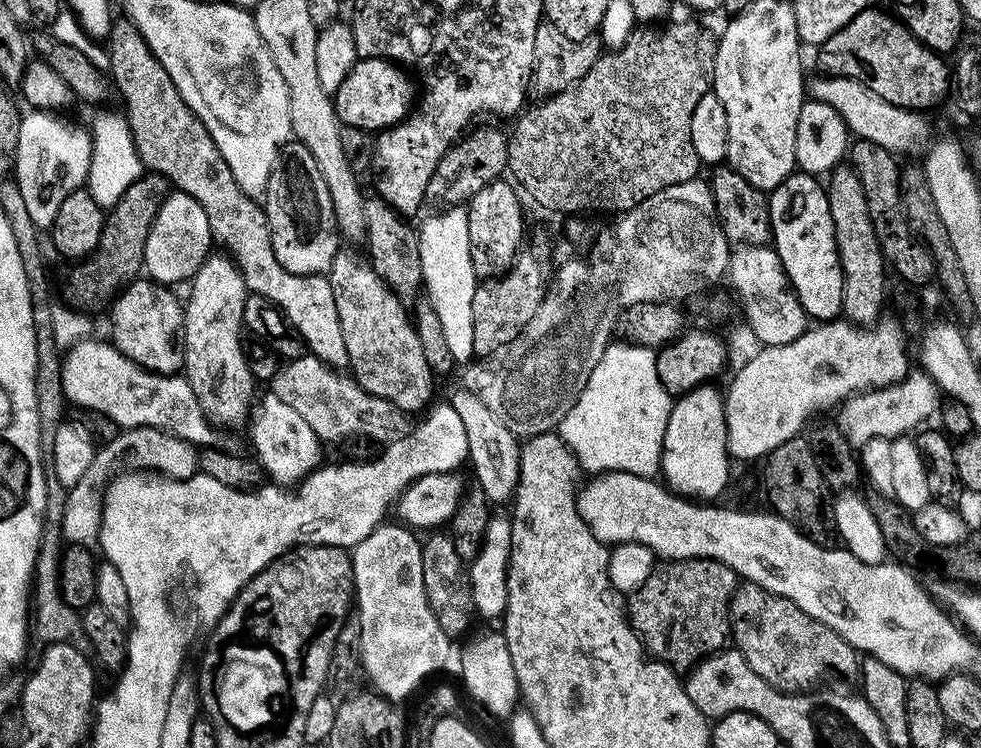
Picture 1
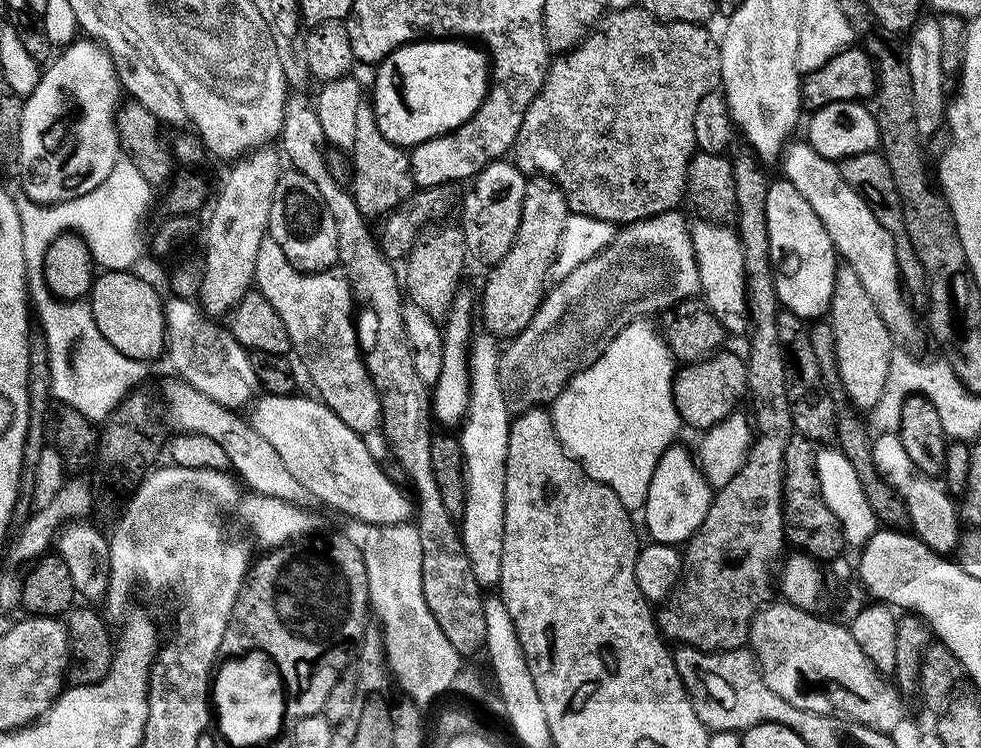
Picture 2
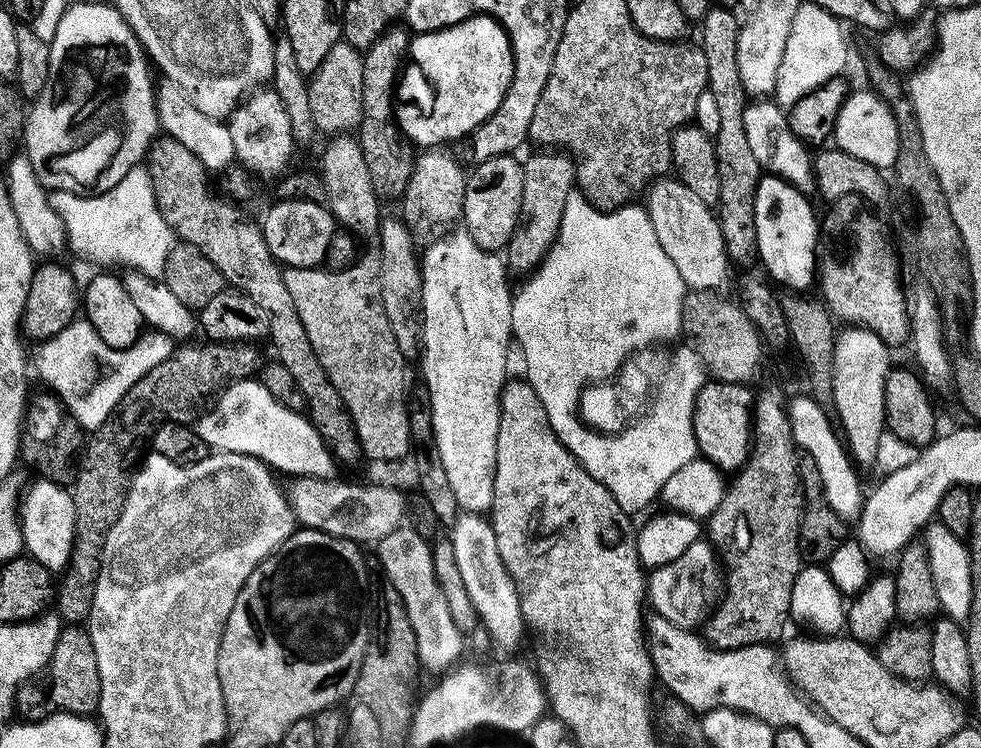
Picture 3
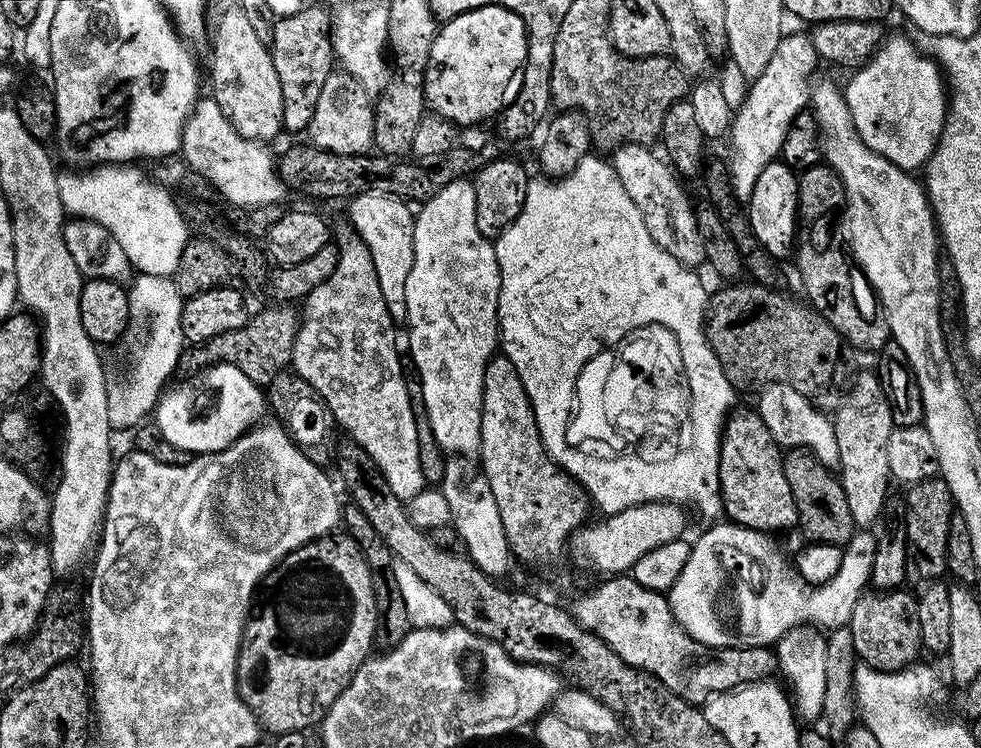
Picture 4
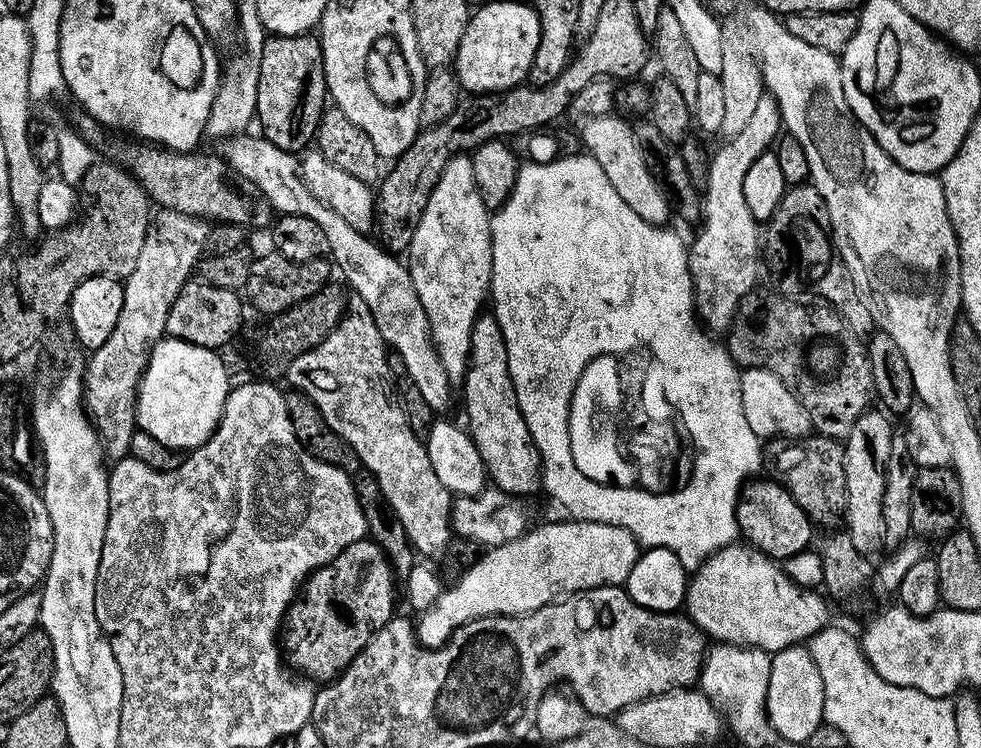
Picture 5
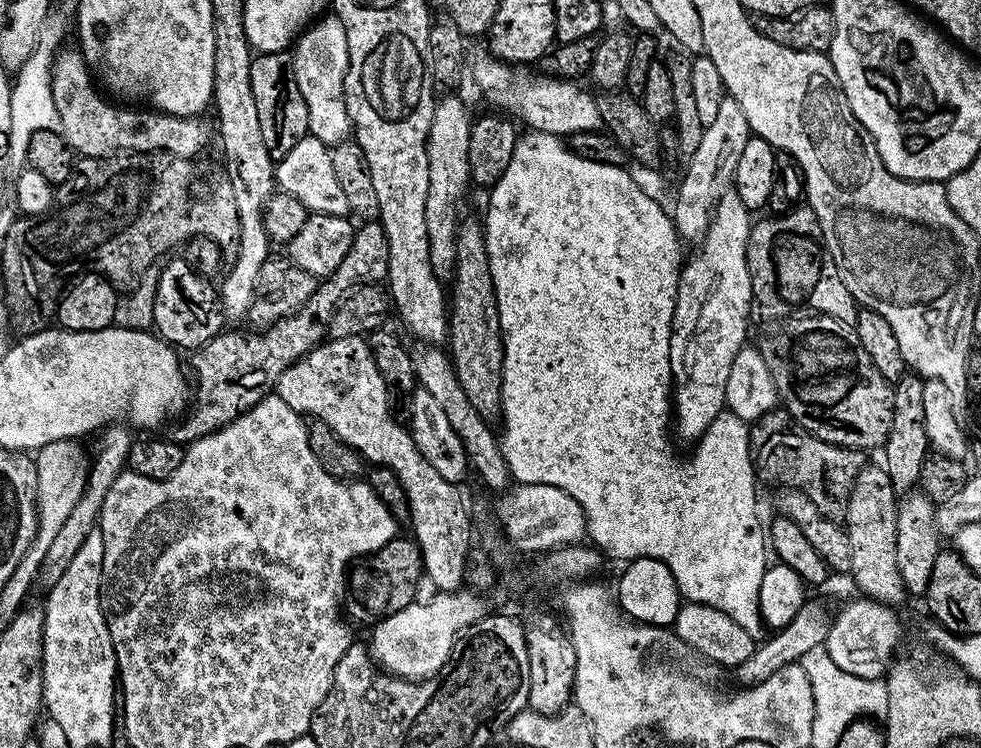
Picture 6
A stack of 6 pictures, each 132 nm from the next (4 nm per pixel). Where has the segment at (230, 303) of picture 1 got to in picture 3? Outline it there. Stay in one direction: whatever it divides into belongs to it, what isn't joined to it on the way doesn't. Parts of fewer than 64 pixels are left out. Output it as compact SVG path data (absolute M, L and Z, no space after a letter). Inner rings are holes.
M261 87L245 96L232 111L232 115L227 117L226 123L230 142L234 142L236 160L249 172L257 177L276 178L288 168L286 166L294 145L292 127L290 118L286 118L286 106L282 106L282 98L271 87Z

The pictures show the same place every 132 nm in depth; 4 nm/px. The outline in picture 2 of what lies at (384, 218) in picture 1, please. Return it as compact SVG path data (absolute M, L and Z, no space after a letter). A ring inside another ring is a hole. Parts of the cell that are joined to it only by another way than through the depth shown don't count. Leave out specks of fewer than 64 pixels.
M362 102L357 110L354 144L350 151L350 191L364 217L384 218L414 195L408 152L399 148L397 144L391 144L386 134L378 130L378 122L374 118L371 103Z

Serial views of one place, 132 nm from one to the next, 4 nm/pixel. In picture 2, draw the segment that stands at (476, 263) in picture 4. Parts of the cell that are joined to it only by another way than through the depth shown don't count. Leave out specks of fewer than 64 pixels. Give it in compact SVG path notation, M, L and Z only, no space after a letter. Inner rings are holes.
M491 335L478 336L471 341L468 354L468 413L458 428L460 453L464 456L464 510L458 527L474 578L482 586L496 586L502 574L504 479L510 413L499 384L501 349L496 348L497 341Z

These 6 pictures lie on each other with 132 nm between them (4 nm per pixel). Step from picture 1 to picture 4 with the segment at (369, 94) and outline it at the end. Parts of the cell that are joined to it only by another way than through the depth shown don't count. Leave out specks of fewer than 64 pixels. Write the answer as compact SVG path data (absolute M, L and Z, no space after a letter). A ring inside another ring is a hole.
M496 3L458 14L439 25L434 46L430 46L428 65L424 71L424 103L435 115L457 126L480 124L504 111L509 101L518 98L522 86L522 70L526 62L528 35L518 14Z

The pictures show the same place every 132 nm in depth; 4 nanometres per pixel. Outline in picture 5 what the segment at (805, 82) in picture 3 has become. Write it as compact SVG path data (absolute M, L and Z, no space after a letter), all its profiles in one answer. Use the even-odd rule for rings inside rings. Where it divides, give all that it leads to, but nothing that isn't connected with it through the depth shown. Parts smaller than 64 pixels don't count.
M765 94L754 109L754 114L742 130L734 137L725 139L724 145L717 152L711 153L708 162L708 185L702 191L702 203L704 214L702 227L696 236L696 241L691 241L688 249L688 273L692 275L692 290L696 297L696 314L699 323L709 333L727 333L732 327L732 320L736 316L738 306L747 292L753 291L756 284L756 255L762 252L762 232L754 214L750 214L750 206L746 206L746 197L742 194L742 182L746 178L746 170L754 163L762 153L773 147L774 141L781 135L780 111L776 101L771 95Z

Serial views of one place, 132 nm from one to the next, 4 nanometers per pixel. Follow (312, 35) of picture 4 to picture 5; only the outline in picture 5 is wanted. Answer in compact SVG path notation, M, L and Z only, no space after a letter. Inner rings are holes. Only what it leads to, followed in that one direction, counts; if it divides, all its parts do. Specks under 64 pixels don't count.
M269 35L265 39L262 46L262 62L258 70L255 115L258 124L260 120L259 131L265 140L269 140L283 152L303 153L313 143L320 118L326 111L327 96L322 46L315 35Z

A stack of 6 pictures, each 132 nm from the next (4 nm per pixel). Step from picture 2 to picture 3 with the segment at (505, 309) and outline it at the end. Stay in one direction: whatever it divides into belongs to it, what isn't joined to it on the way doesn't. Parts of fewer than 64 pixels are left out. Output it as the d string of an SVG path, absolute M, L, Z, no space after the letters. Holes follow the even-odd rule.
M536 150L529 160L523 161L523 166L520 226L514 230L512 241L508 243L506 264L513 273L528 274L541 264L560 233L566 198L570 198L576 183L576 162L560 150Z

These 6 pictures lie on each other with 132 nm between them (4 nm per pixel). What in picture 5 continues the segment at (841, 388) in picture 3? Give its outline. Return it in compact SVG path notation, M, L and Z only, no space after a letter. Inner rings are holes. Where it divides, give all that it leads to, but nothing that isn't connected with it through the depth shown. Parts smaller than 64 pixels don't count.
M875 410L863 412L843 441L848 491L846 531L850 534L850 542L854 542L854 550L865 554L873 554L872 552L884 548L886 530L886 526L882 523L882 490L886 490L886 458L890 458L890 442L894 429L887 420L889 417L883 411L880 412Z

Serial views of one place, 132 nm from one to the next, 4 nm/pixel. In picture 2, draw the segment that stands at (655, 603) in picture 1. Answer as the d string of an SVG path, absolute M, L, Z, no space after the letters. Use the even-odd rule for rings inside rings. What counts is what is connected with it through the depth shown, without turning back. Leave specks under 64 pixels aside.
M747 146L733 147L730 152L732 169L734 170L734 198L736 199L736 215L734 231L742 246L742 262L744 263L744 287L748 289L748 318L750 335L746 363L748 366L747 391L756 399L756 420L754 416L754 439L744 457L742 466L726 486L715 489L710 510L706 510L706 518L682 556L682 579L672 590L667 602L659 605L655 613L656 626L665 641L676 646L696 648L699 652L734 652L743 649L748 642L748 631L752 619L769 599L768 587L773 587L774 576L768 571L777 567L778 561L785 555L786 529L784 526L784 451L786 442L794 435L792 415L788 409L786 398L786 366L782 358L782 346L778 342L778 326L776 314L778 301L776 298L776 282L770 254L770 238L766 230L766 194L770 183L760 167L761 161L755 152Z

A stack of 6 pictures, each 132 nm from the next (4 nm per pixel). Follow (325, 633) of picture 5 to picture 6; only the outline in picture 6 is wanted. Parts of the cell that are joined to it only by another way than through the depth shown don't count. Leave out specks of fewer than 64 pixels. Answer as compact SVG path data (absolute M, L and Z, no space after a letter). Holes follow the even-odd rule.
M407 539L386 542L386 546L351 565L346 577L346 612L349 617L376 622L414 603L424 563L415 539Z

